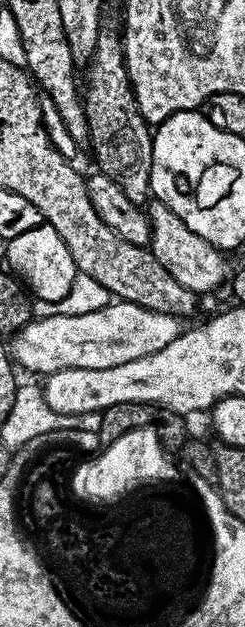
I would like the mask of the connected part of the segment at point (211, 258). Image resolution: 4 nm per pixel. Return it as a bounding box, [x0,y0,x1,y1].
[148,200,228,296]

